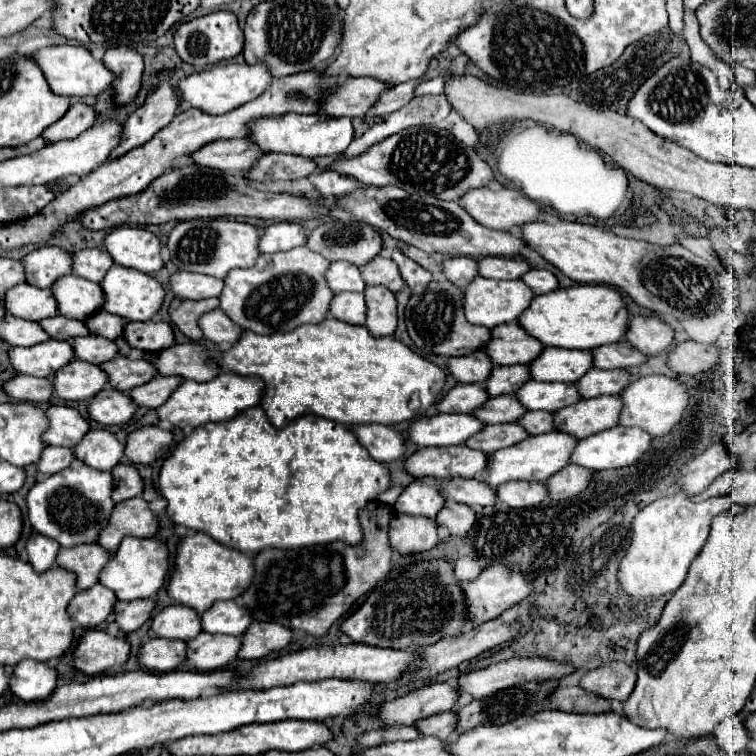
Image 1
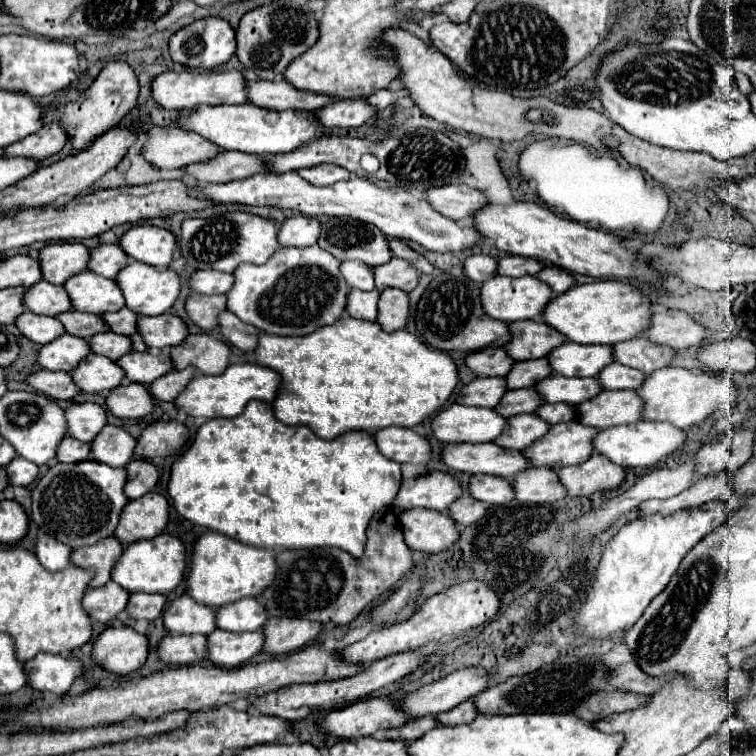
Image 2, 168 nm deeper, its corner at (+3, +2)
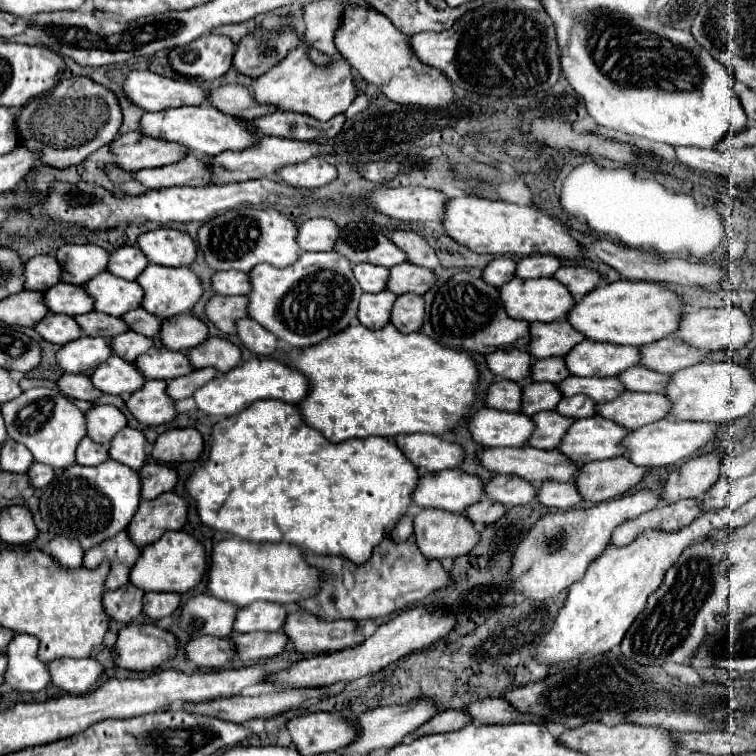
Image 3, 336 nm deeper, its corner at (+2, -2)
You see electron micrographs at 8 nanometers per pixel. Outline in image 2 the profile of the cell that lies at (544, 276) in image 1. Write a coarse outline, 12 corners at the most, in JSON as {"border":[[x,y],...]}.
{"border":[[545,266],[539,272],[545,284],[555,294],[567,292],[575,286],[573,274]]}

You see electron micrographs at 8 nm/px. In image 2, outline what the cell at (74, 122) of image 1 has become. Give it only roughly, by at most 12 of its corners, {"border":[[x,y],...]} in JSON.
{"border":[[59,124],[3,148],[3,156],[47,160],[67,142]]}

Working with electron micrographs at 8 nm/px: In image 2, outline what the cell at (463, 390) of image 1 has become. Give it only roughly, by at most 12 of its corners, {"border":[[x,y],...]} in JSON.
{"border":[[475,378],[457,402],[495,408],[505,392],[503,378]]}

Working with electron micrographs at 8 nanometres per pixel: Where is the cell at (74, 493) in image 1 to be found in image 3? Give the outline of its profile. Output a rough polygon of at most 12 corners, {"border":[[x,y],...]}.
{"border":[[128,466],[64,468],[40,502],[50,534],[82,550],[126,530],[140,504]]}

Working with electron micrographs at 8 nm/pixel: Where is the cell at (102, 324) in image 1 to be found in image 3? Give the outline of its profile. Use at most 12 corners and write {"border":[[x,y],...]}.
{"border":[[144,308],[130,310],[122,316],[132,332],[152,338],[160,322]]}

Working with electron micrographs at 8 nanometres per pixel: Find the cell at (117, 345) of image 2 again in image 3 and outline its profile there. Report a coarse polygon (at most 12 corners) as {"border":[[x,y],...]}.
{"border":[[130,332],[110,340],[114,356],[136,360],[152,346],[150,338]]}

